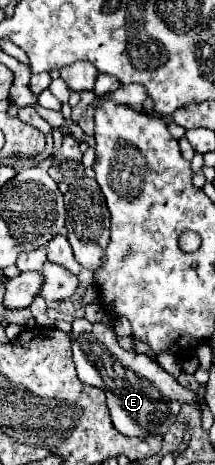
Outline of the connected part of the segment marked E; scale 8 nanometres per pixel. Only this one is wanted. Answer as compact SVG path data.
M75 318L71 342L79 380L101 388L107 394L107 406L111 408L113 424L125 436L163 436L177 420L183 402L199 402L197 394L183 388L157 364L157 360L149 358L147 354L123 350L111 326L103 326L101 322L91 324L85 318Z

